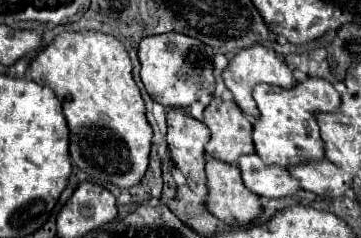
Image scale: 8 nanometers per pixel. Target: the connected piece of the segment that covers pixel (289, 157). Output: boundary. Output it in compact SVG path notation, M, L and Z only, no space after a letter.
M311 77L293 89L257 85L253 97L261 111L261 117L253 121L253 141L257 155L267 165L289 169L325 159L325 141L321 139L317 113L335 113L341 107L341 97L329 81Z

